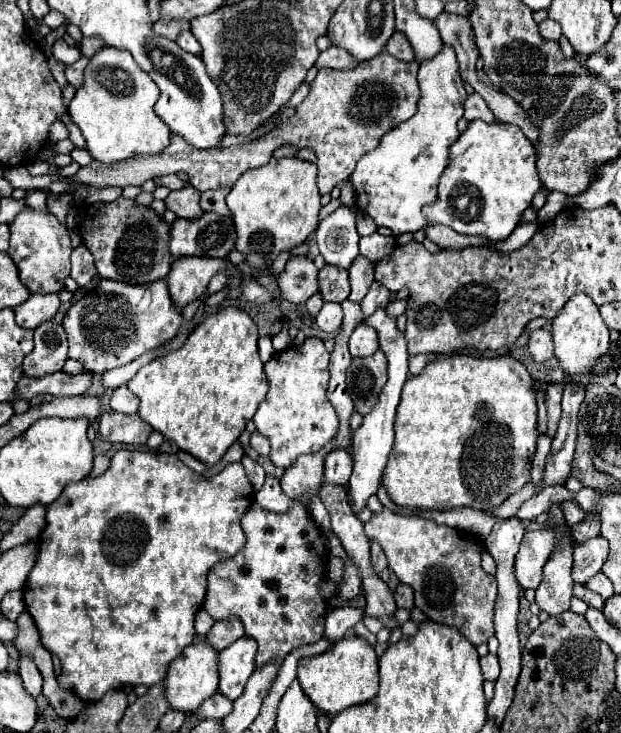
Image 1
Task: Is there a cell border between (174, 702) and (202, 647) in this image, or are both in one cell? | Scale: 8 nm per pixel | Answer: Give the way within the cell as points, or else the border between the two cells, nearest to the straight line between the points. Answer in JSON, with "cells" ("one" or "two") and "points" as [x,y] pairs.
{"cells":"one","points":[[189,680]]}

